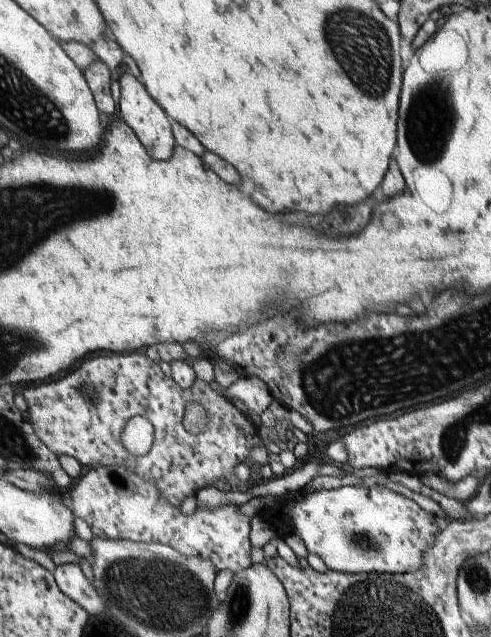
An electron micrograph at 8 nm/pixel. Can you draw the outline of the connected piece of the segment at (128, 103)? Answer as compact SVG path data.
M121 70L119 72L120 81L120 113L119 116L128 122L129 127L134 129L136 136L153 159L168 160L175 147L175 139L171 133L171 123L169 117L165 115L165 110L153 99L146 87L143 87L133 75Z

